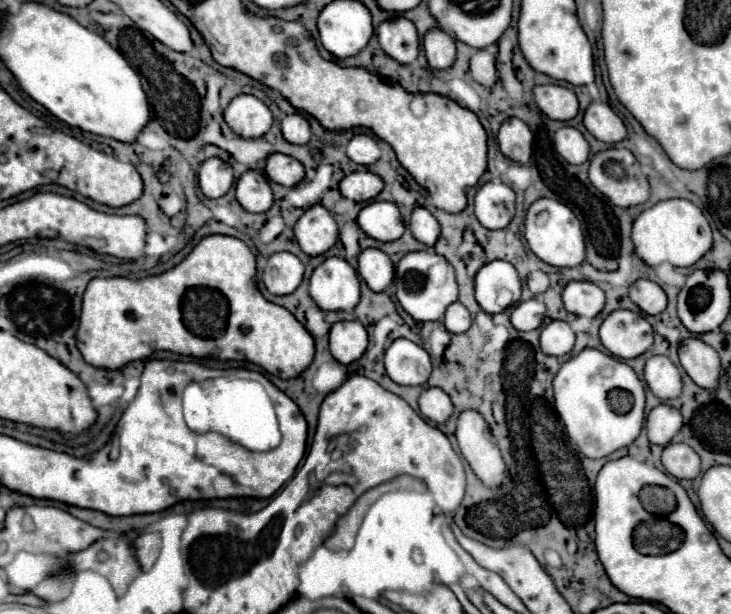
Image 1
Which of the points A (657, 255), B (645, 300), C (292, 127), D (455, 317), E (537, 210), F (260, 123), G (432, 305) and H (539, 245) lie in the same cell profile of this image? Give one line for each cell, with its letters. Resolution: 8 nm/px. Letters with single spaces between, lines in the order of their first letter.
A
B
C
D
E H
F
G

